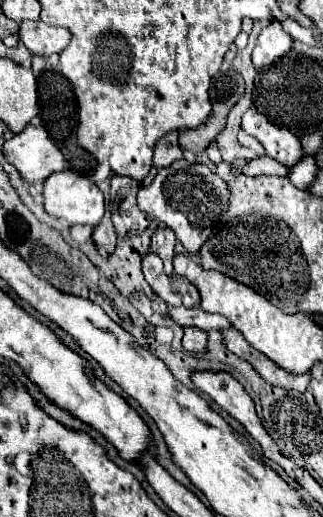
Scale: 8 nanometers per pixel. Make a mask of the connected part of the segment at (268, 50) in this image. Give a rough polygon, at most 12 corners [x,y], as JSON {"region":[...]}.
{"region":[[278,21],[262,29],[252,51],[256,69],[292,49]]}

